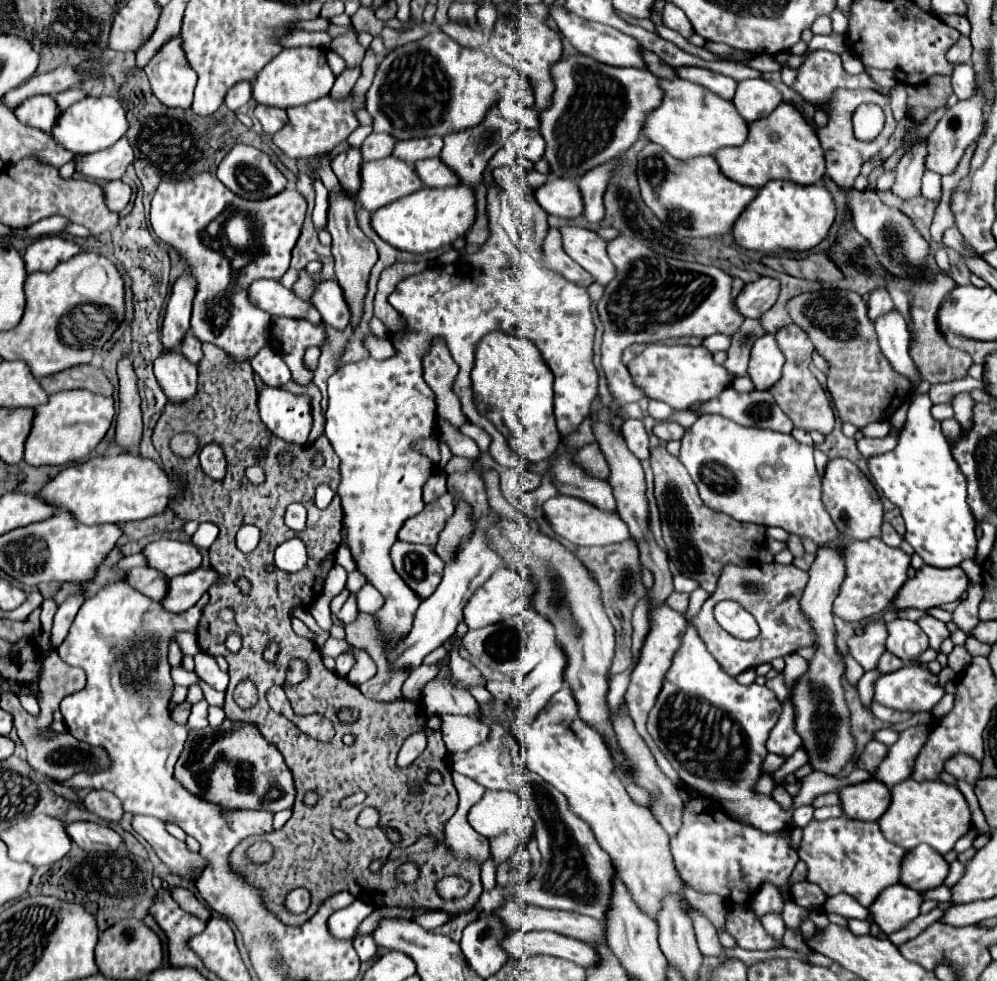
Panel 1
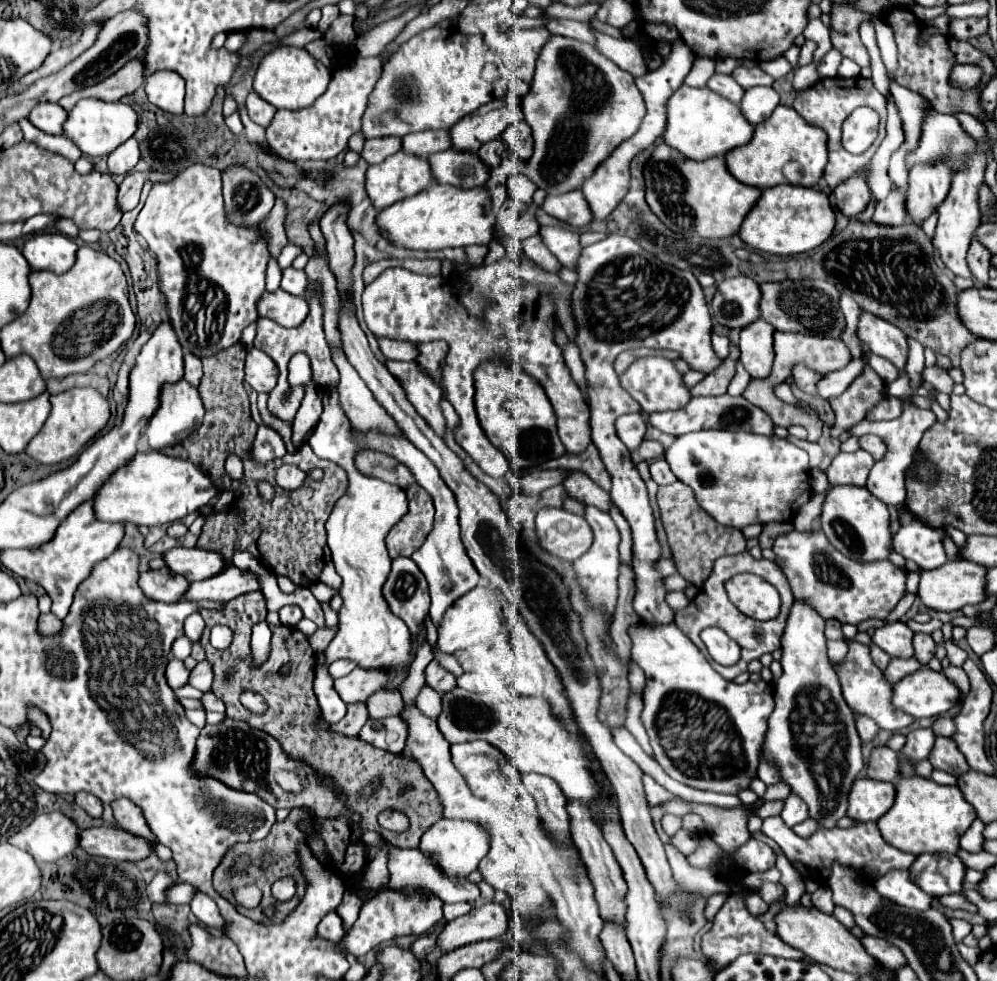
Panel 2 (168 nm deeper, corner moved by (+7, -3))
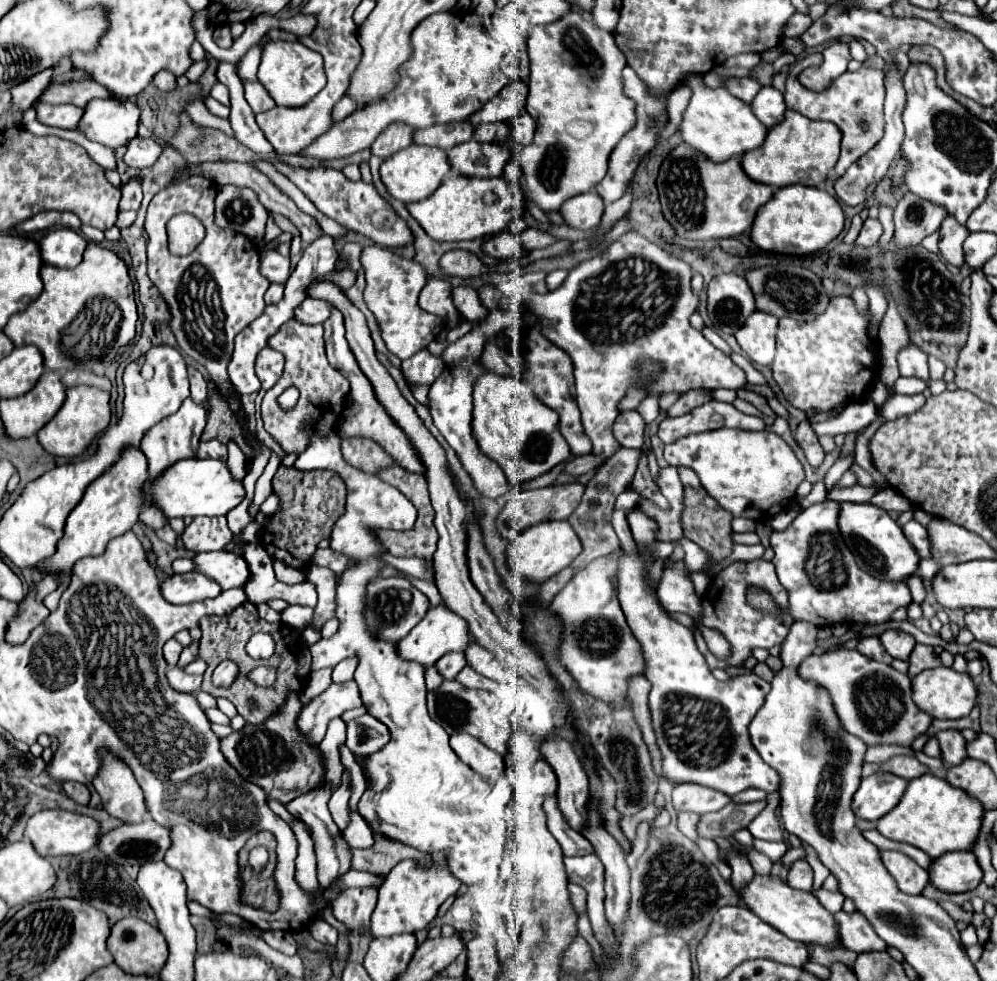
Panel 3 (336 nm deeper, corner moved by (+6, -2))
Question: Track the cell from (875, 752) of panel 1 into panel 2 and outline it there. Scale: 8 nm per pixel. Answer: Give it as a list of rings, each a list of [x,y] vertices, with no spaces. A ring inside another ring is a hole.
[[[878,747],[870,755],[870,763],[866,769],[866,775],[870,779],[878,781],[898,781],[898,753],[888,747]]]

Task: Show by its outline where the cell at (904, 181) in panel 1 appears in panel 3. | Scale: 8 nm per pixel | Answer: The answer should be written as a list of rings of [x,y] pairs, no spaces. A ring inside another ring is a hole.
[[[867,218],[867,220],[863,222],[863,230],[861,230],[859,238],[857,238],[857,244],[859,244],[859,246],[877,244],[879,238],[881,238],[881,234],[883,234],[881,222],[879,222],[879,220],[873,220],[873,218]]]

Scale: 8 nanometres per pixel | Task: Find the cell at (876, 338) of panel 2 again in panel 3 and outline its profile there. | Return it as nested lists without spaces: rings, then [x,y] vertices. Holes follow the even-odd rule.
[[[907,344],[905,348],[899,350],[897,364],[899,364],[901,376],[915,376],[915,378],[923,378],[923,380],[929,378],[927,354],[915,344]]]

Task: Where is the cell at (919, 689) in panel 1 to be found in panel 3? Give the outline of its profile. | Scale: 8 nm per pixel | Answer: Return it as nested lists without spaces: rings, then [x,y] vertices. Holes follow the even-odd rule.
[[[933,668],[933,670],[923,670],[917,676],[911,678],[911,692],[913,692],[913,702],[927,712],[933,718],[963,718],[969,716],[969,712],[975,706],[977,698],[977,686],[967,674],[959,674],[953,668]]]

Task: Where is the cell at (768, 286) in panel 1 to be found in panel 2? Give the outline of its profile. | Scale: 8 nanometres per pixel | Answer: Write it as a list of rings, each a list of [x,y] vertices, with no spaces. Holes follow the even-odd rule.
[[[738,275],[718,283],[710,303],[714,323],[730,329],[742,329],[760,317],[760,287],[754,279]]]

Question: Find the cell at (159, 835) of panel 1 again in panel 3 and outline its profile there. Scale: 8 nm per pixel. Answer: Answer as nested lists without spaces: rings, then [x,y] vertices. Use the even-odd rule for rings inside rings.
[[[103,752],[103,772],[95,780],[95,790],[103,800],[103,808],[125,824],[139,824],[145,818],[143,790],[125,762]]]

